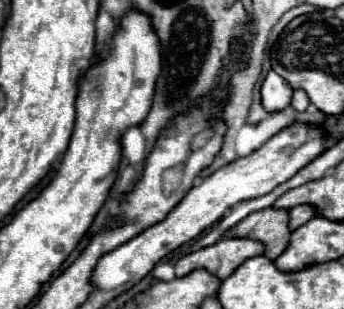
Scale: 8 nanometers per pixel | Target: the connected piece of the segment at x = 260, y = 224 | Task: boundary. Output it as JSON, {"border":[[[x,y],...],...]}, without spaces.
{"border":[[[267,207],[247,215],[241,223],[237,223],[227,237],[249,237],[265,243],[265,257],[277,259],[285,247],[289,245],[291,229],[289,229],[289,211]]]}

